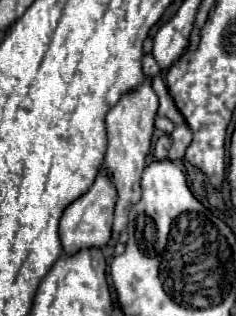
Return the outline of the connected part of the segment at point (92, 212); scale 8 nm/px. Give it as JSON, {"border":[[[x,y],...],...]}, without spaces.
{"border":[[[99,170],[93,186],[73,200],[59,222],[59,236],[63,242],[65,254],[73,254],[81,248],[93,248],[93,246],[105,246],[111,238],[111,228],[113,228],[113,212],[115,212],[115,202],[117,202],[117,188],[113,186],[111,174],[107,170]]]}

